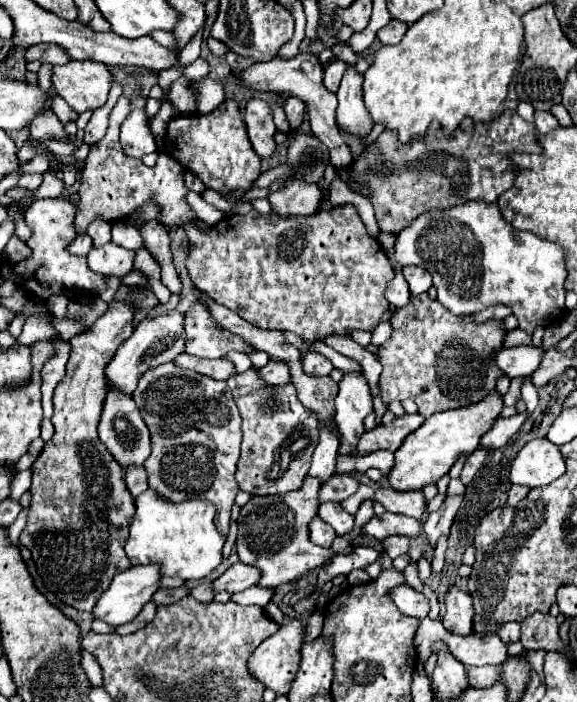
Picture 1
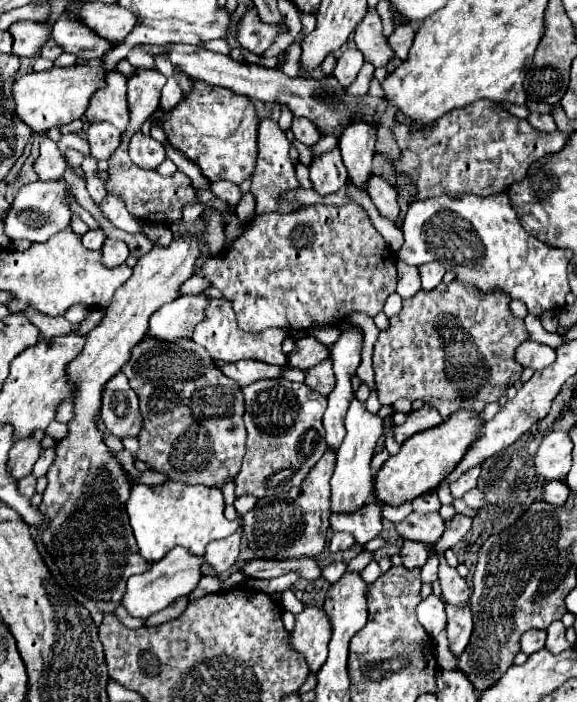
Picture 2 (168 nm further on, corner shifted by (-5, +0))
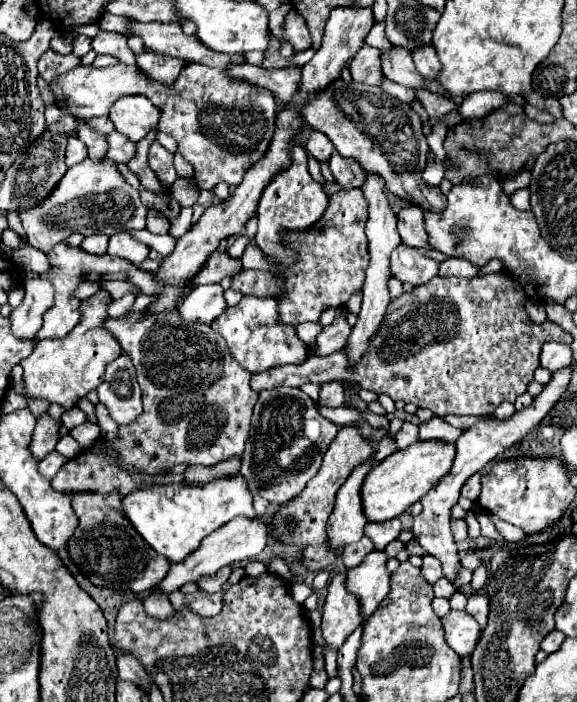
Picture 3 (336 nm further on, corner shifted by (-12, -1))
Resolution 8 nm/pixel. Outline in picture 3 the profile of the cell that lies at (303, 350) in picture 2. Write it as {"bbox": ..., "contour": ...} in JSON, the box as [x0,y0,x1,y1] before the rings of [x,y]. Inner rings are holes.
{"bbox":[314,316,352,356],"contour":[[[338,316],[330,326],[324,326],[324,330],[318,334],[316,344],[314,344],[316,354],[318,356],[328,356],[328,354],[334,354],[334,352],[342,350],[350,330],[352,328],[344,320],[344,316]]]}

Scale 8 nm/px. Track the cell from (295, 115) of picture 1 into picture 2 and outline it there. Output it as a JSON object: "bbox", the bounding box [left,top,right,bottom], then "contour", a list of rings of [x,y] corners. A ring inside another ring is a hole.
{"bbox":[291,117,321,147],"contour":[[[295,117],[293,119],[291,131],[295,133],[295,139],[301,141],[303,145],[307,145],[307,147],[313,147],[321,139],[317,127],[309,119],[303,119],[303,117]]]}

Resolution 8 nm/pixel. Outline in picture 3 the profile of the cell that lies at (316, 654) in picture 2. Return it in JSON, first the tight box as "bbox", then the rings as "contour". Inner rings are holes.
{"bbox":[322,574,360,652],"contour":[[[344,574],[332,578],[328,594],[322,606],[322,638],[326,646],[334,652],[344,644],[344,640],[360,624],[360,608],[356,608],[356,596],[346,592]]]}

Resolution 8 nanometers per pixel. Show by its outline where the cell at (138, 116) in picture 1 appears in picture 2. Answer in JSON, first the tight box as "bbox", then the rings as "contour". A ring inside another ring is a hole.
{"bbox":[129,133,167,169],"contour":[[[135,133],[131,137],[129,155],[131,155],[131,161],[143,169],[157,169],[167,159],[165,147],[159,141],[145,137],[143,133]]]}

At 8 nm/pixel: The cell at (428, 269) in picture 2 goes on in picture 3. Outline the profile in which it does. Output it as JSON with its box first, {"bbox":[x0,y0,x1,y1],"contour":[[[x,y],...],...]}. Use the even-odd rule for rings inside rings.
{"bbox":[438,258,478,278],"contour":[[[448,258],[440,264],[438,276],[440,278],[450,278],[450,276],[458,276],[458,278],[472,278],[478,274],[478,268],[468,264],[468,260],[460,260],[460,258]]]}

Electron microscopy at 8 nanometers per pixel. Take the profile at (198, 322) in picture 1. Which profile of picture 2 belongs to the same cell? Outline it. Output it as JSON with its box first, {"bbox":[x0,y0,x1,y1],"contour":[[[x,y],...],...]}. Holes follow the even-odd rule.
{"bbox":[193,299,289,365],"contour":[[[213,299],[205,309],[205,319],[195,327],[193,341],[203,345],[215,361],[221,363],[237,363],[241,359],[255,359],[271,365],[287,365],[287,355],[281,345],[289,337],[287,329],[265,329],[261,333],[245,333],[237,327],[237,319],[233,307],[227,299]]]}

